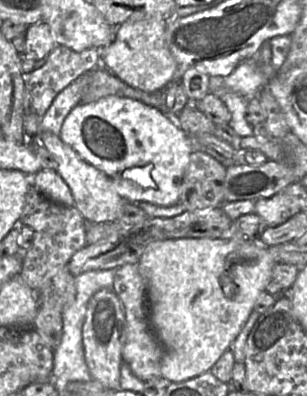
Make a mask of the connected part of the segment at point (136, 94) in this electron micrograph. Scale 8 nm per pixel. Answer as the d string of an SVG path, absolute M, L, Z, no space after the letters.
M100 64L100 66L97 68L77 77L66 88L57 94L52 104L44 114L42 120L40 121L38 135L43 132L52 132L56 135L60 135L65 118L75 106L78 104L96 102L99 99L110 95L125 96L143 102L144 104L154 106L160 110L174 125L180 126L178 116L170 111L166 105L165 87L154 92L146 92L141 89L134 88L123 82L121 79L111 73L105 66Z

